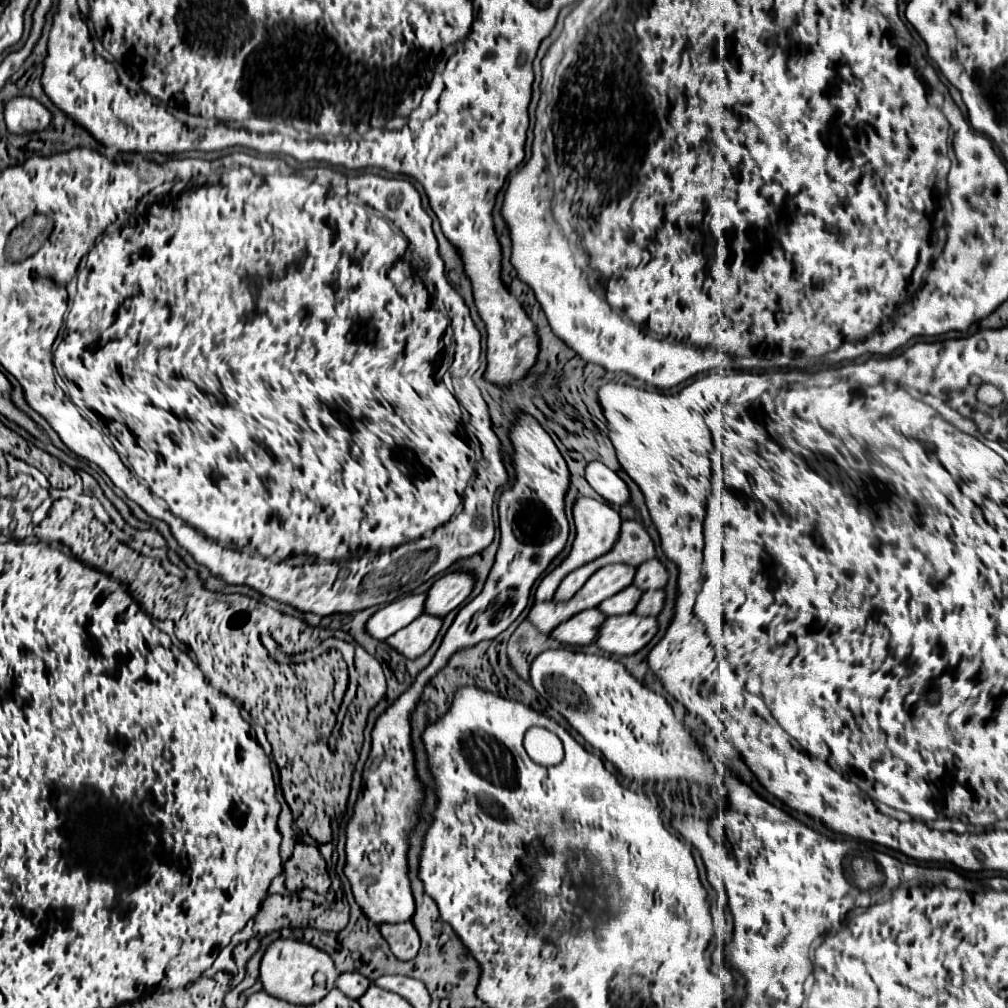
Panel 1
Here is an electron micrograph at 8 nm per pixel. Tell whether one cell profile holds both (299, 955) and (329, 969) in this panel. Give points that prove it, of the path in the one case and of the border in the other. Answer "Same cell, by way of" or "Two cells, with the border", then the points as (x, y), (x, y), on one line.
Same cell, by way of (316, 957)

